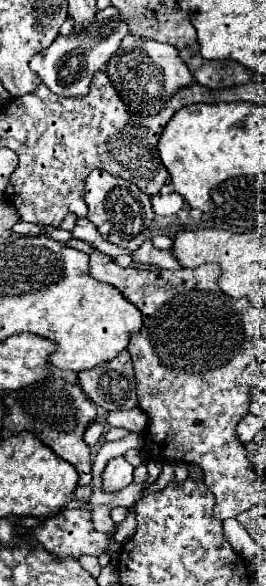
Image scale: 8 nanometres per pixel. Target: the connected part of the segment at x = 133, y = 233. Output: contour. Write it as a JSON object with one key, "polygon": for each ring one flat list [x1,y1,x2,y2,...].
{"polygon":[[96,170,86,178,84,202,88,206,86,218,98,228,98,232,108,242,122,248,138,250,146,236,150,236,150,226,154,220,150,196,142,194,138,186,132,186,132,182,124,182,120,178,112,178,112,174,104,170]]}

